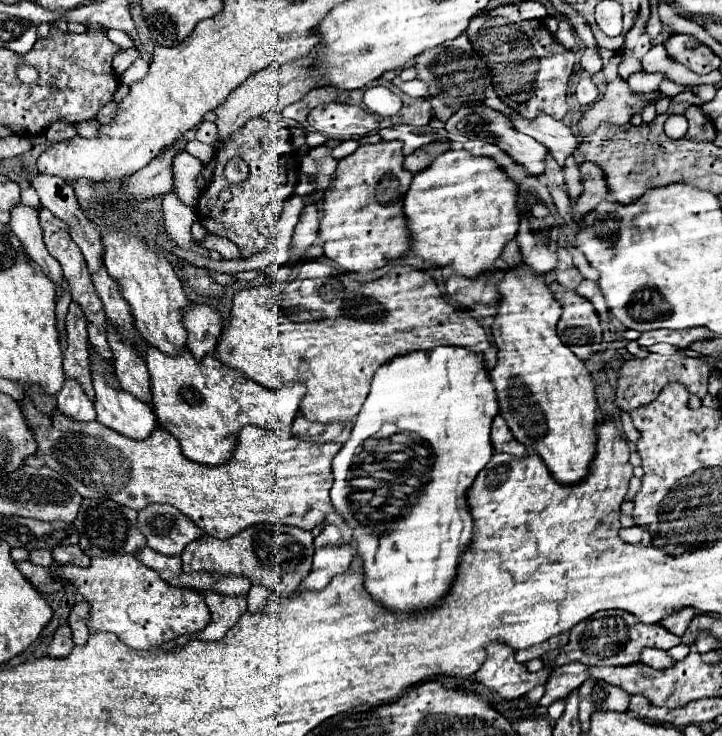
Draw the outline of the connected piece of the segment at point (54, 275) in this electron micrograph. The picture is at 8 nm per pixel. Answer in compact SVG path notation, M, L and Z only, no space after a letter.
M22 202L16 204L10 210L10 228L18 236L18 240L22 242L22 248L26 250L26 254L36 264L40 264L42 270L56 282L56 296L60 296L60 292L62 292L60 264L48 254L48 250L42 242L42 228L38 224L38 210L32 206L24 206Z

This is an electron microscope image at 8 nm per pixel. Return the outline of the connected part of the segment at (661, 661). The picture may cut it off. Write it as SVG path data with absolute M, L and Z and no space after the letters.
M644 648L640 654L640 662L648 664L652 668L666 668L668 664L670 666L674 664L674 660L664 650L658 650L658 648Z

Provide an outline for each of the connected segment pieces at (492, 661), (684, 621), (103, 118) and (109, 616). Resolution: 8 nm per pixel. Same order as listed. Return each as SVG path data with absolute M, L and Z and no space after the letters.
M492 642L486 650L488 658L482 664L482 668L474 674L474 678L486 684L490 690L498 692L506 700L524 696L534 686L544 684L550 676L550 668L546 666L538 672L526 670L524 664L516 662L512 648L504 642Z
M676 610L676 614L670 614L668 618L662 618L660 624L662 624L666 630L670 630L672 634L682 636L684 630L688 628L688 624L690 624L690 620L692 620L694 614L696 614L696 610Z
M108 102L100 112L98 112L98 122L102 122L102 124L108 124L108 122L112 122L112 118L116 116L116 110L118 110L118 104L116 102Z
M134 554L112 558L96 556L86 568L64 564L56 570L56 576L70 580L92 606L88 620L92 632L114 632L122 642L136 650L150 650L182 634L194 634L210 622L204 594L192 588L170 586Z

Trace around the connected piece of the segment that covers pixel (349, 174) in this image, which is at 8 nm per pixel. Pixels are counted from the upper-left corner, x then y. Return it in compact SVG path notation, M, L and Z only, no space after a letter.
M380 140L376 144L362 144L356 148L356 152L338 160L336 172L332 174L332 184L324 192L318 236L322 240L324 254L344 270L372 272L374 268L384 266L388 260L394 260L408 250L410 238L402 214L402 198L410 186L412 172L404 170L402 162L404 162L404 154L402 154L400 140L392 140L392 142Z

